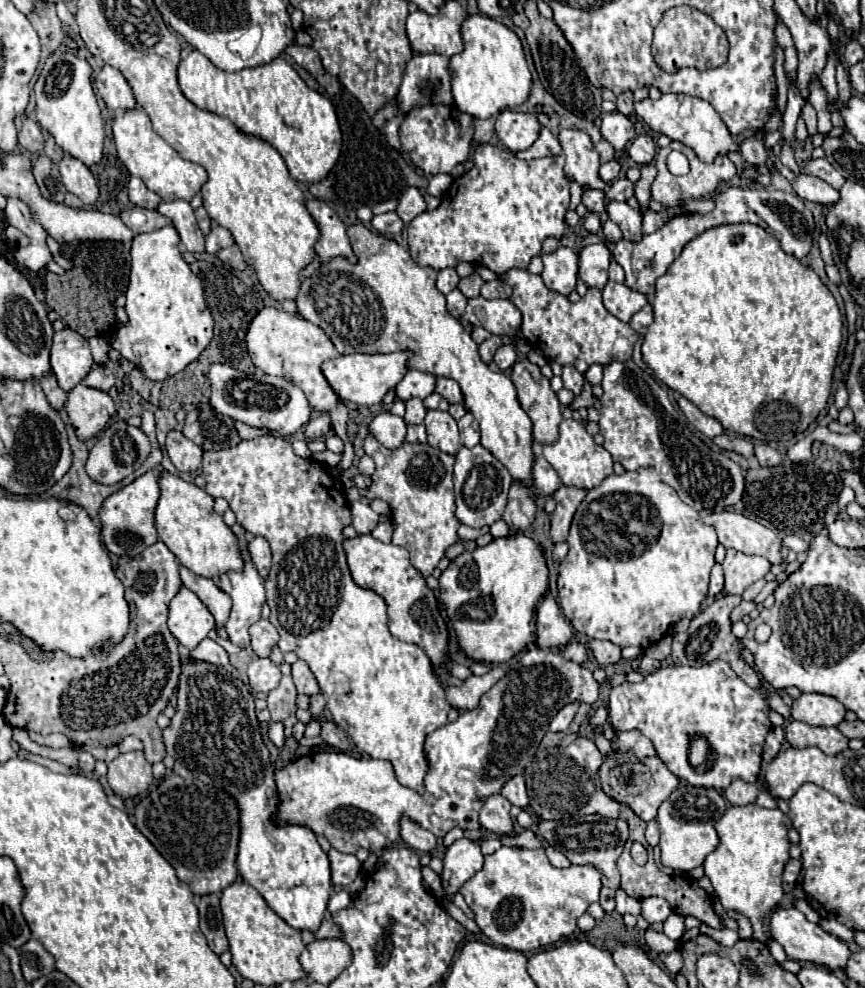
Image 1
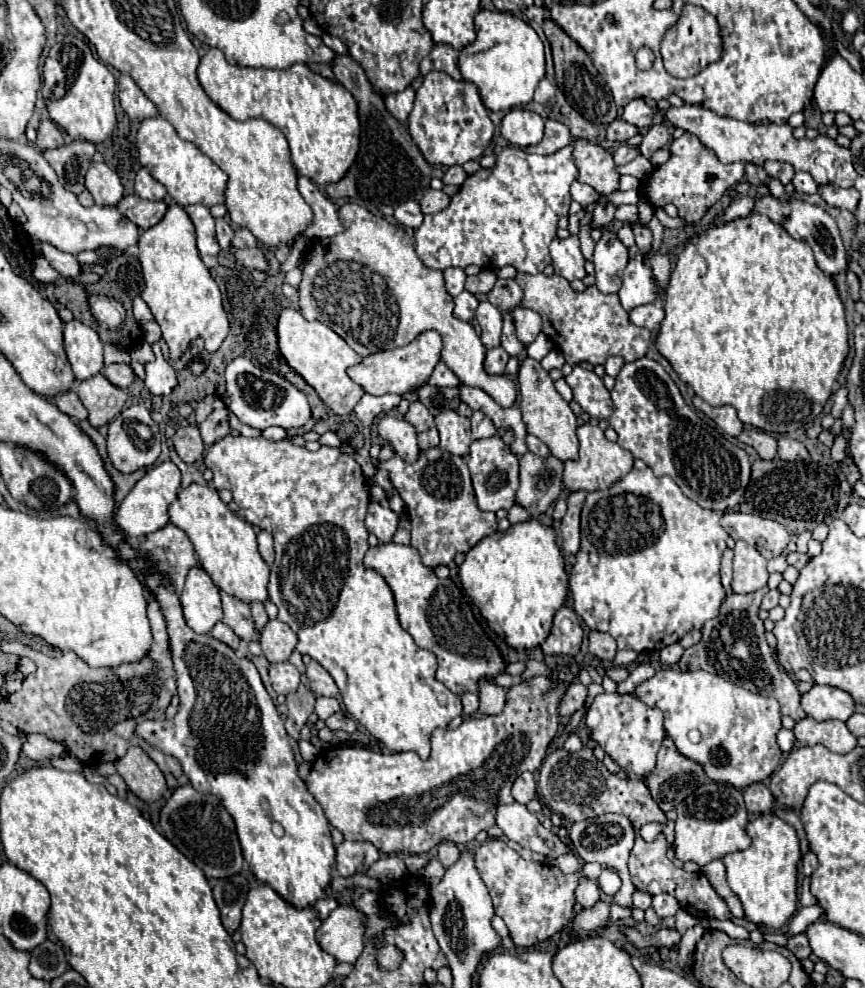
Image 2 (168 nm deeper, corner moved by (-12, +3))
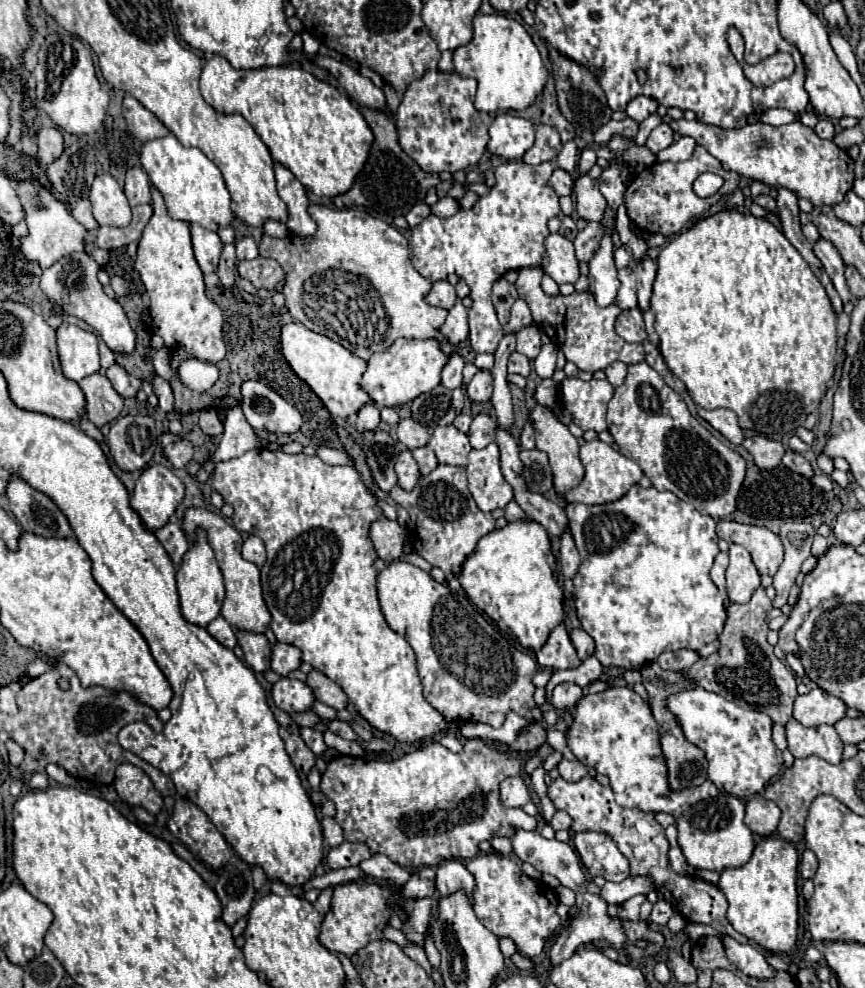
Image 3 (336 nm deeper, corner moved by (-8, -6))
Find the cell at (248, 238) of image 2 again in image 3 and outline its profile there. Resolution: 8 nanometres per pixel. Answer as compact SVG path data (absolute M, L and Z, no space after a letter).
M244 237L236 243L236 255L240 261L242 259L254 259L254 257L258 257L258 245L254 243L252 237Z

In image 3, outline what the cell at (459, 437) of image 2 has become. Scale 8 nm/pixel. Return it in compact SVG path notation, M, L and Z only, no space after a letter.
M454 425L436 427L430 435L428 447L436 453L438 463L444 465L466 465L468 453L472 451L468 443L468 435L458 431Z

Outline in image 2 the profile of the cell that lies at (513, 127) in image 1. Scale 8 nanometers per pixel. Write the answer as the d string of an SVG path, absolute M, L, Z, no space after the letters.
M514 108L500 122L500 134L518 148L538 144L544 134L544 120L530 110Z

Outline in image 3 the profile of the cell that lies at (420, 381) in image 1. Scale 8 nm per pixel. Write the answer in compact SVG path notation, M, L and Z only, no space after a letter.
M452 355L446 363L446 367L442 369L442 385L446 389L456 389L462 387L462 367L464 367L464 359L462 355Z

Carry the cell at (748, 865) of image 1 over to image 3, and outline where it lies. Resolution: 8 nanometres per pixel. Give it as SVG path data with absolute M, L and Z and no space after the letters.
M768 835L758 839L754 853L750 861L742 867L724 869L720 873L718 889L726 895L730 907L728 907L728 921L732 927L746 935L748 939L756 941L762 949L772 953L788 953L796 945L796 929L798 929L798 889L796 889L796 877L798 877L798 851L796 847L776 835Z

